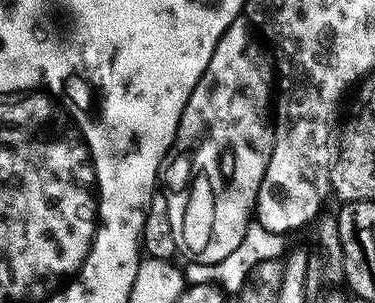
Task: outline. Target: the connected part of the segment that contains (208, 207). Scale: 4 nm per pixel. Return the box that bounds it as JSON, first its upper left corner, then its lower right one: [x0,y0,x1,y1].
[164,19,276,264]

